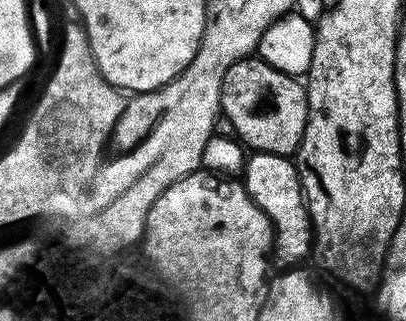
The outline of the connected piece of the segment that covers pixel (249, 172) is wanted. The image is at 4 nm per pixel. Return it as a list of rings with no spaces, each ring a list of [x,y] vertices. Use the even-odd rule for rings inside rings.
[[[252,151],[243,166],[241,183],[247,189],[249,198],[264,212],[267,221],[271,223],[278,259],[291,264],[287,266],[301,265],[299,263],[311,252],[311,244],[313,248],[313,229],[294,159],[268,152]]]

